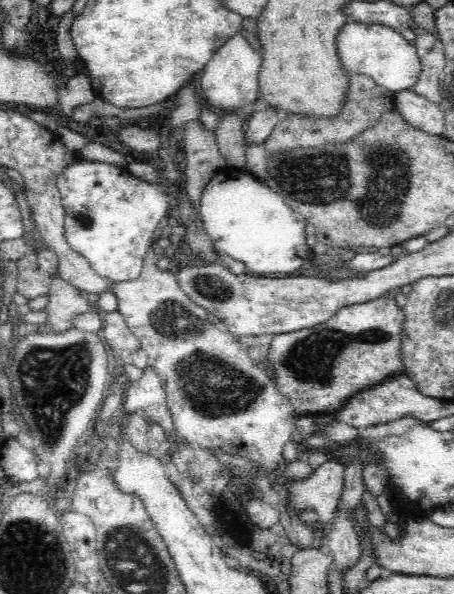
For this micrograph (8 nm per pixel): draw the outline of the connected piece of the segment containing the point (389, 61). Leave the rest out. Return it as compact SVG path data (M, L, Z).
M350 22L340 30L336 49L342 68L349 75L370 76L379 86L391 92L412 89L419 80L421 60L415 46L388 26Z

